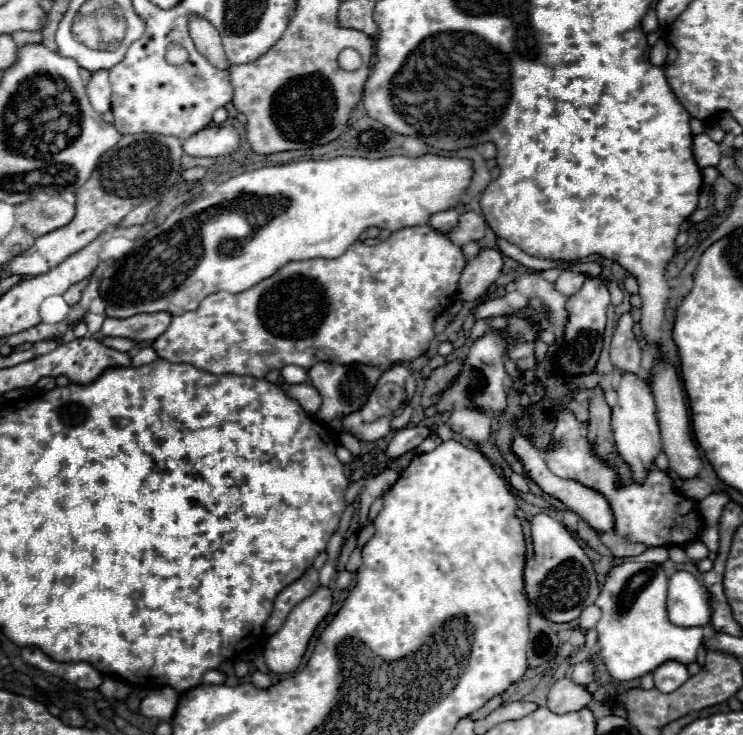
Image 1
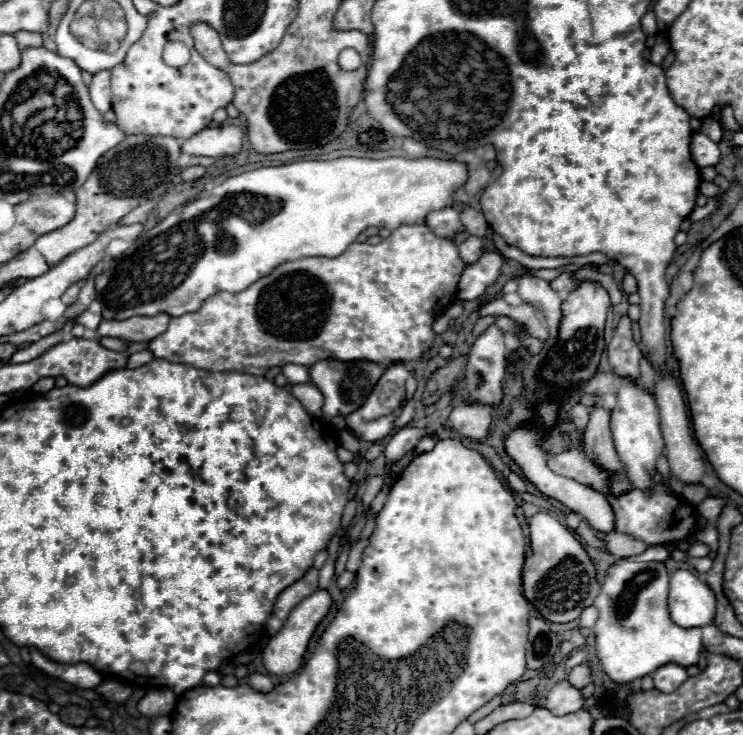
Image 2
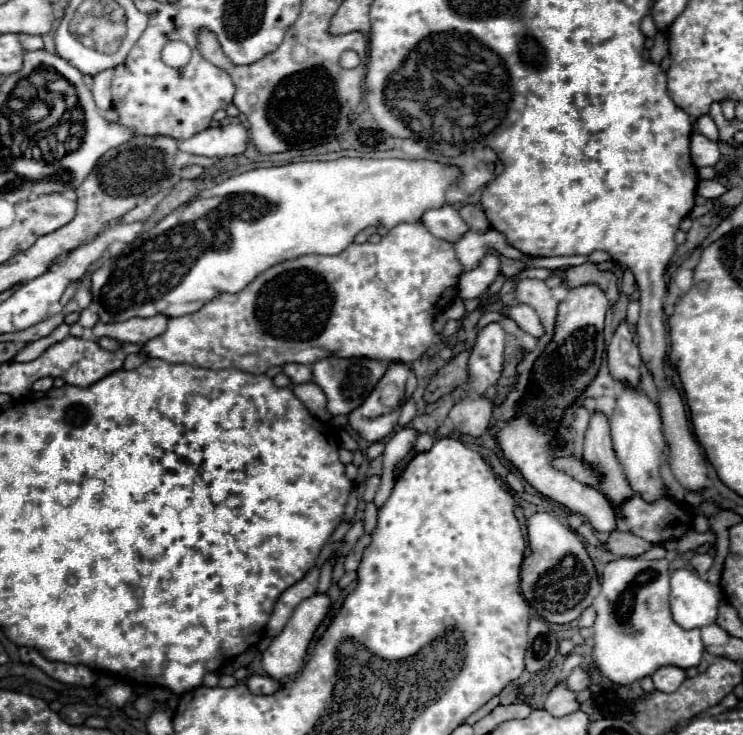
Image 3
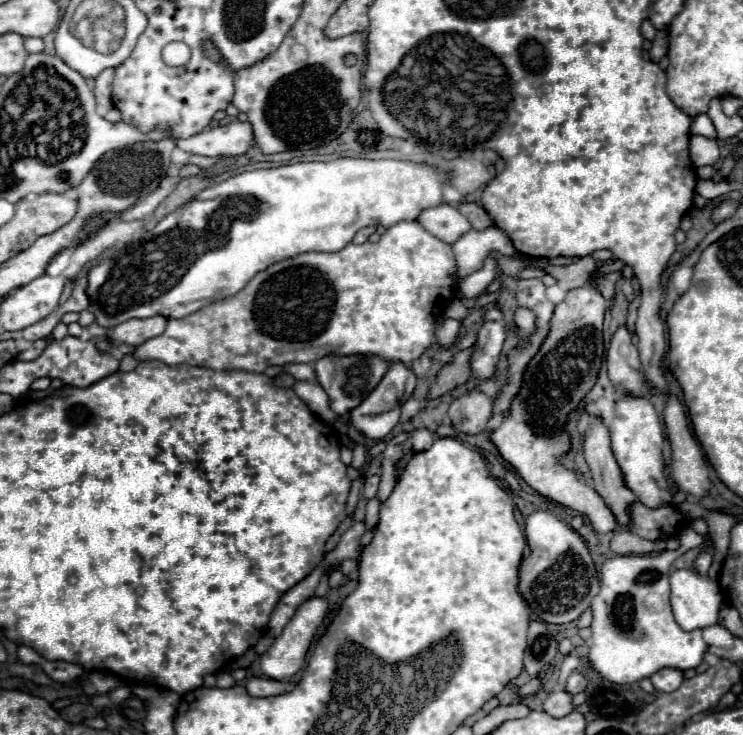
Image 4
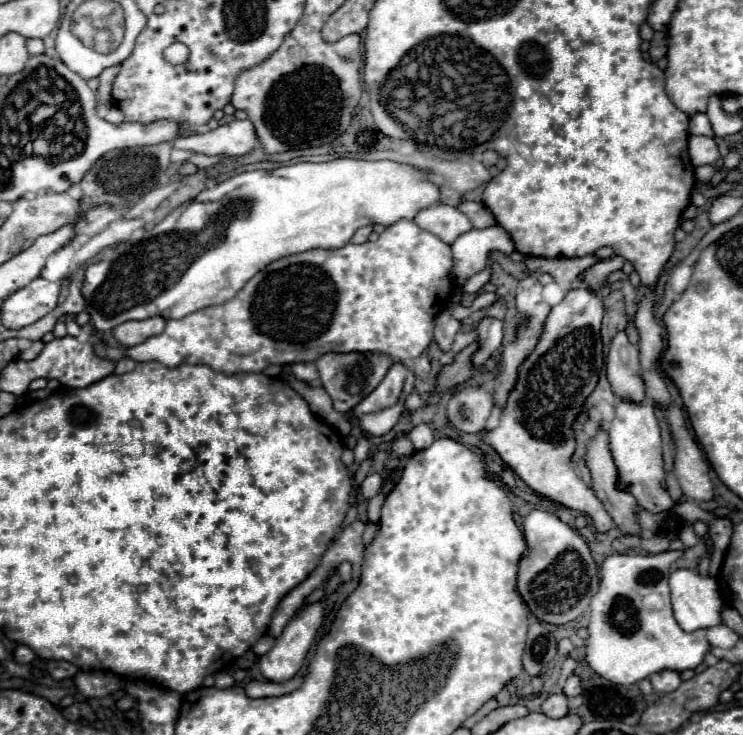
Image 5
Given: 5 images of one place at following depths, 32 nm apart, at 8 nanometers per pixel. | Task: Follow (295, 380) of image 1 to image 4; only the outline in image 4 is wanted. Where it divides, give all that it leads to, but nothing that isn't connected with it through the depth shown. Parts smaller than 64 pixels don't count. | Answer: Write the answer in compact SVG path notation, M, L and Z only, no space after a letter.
M286 364L284 370L290 376L294 376L294 380L300 380L300 382L306 382L306 380L314 380L316 378L312 364Z

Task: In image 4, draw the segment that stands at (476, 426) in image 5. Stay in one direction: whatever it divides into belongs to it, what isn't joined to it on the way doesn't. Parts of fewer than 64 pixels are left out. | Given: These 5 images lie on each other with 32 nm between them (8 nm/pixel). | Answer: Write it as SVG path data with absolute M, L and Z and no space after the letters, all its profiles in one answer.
M472 392L452 402L448 416L452 426L464 434L480 434L492 416L492 400L484 392Z

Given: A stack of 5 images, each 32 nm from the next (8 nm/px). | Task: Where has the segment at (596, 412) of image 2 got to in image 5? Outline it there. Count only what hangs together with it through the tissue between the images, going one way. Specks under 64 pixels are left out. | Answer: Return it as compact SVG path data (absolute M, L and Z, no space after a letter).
M598 428L596 434L588 440L588 446L586 446L586 464L588 464L590 474L592 474L592 490L602 500L602 504L610 512L616 528L622 534L638 534L638 528L640 528L638 526L638 520L636 520L638 502L636 502L636 498L632 498L632 494L628 494L626 490L620 490L620 486L618 486L618 468L614 464L614 458L610 454L610 448L608 446L610 446L608 432L604 432L602 428Z

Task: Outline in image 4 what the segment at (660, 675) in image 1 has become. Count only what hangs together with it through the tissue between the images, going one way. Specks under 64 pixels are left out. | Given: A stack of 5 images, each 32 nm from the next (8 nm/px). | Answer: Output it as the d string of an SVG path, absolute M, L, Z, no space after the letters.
M664 668L664 670L656 672L656 674L652 674L650 680L652 680L652 684L654 684L654 688L658 692L672 692L682 684L684 674L680 670L676 670L676 668Z

